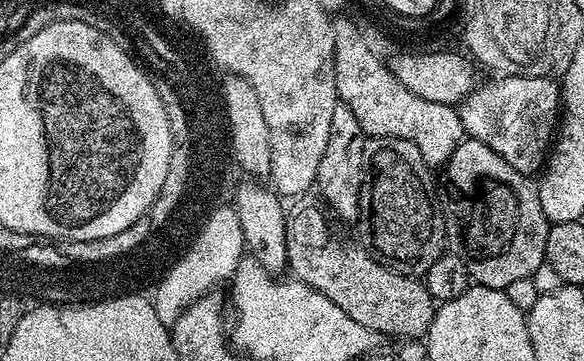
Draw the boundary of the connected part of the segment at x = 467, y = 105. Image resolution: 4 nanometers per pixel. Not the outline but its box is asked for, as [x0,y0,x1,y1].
[460,77,563,174]

